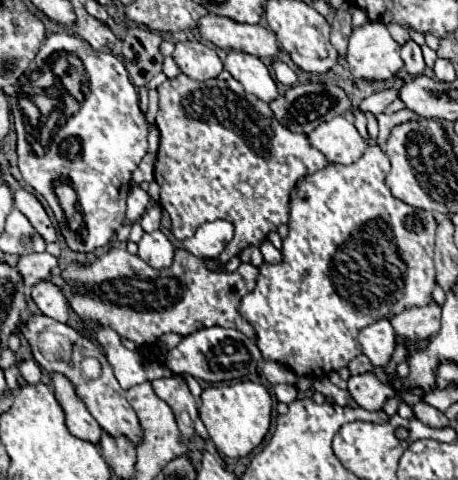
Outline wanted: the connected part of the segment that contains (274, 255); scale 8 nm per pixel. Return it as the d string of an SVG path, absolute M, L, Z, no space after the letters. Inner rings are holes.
M266 239L262 245L260 245L260 251L262 251L262 255L264 255L264 261L266 263L272 263L272 265L276 265L276 263L280 263L282 261L282 253Z

